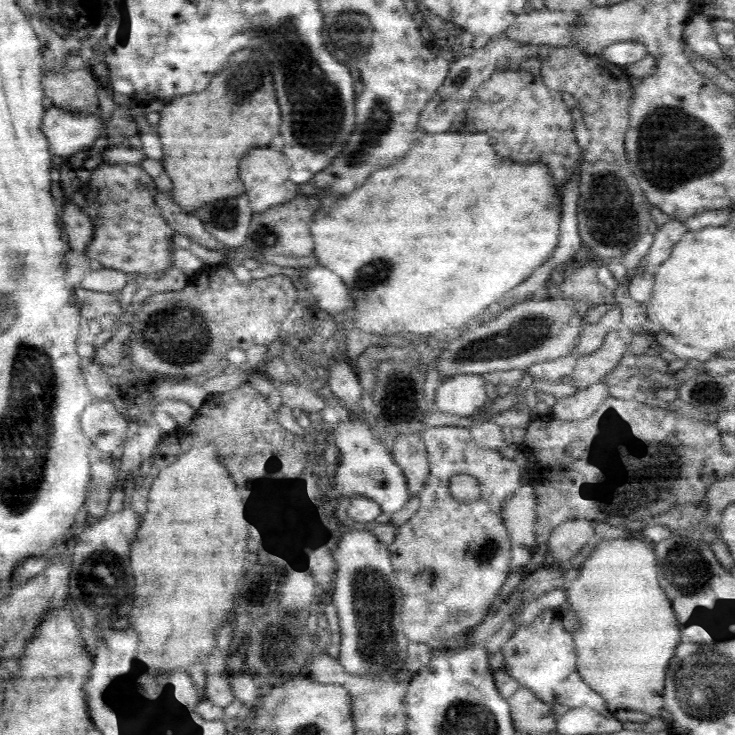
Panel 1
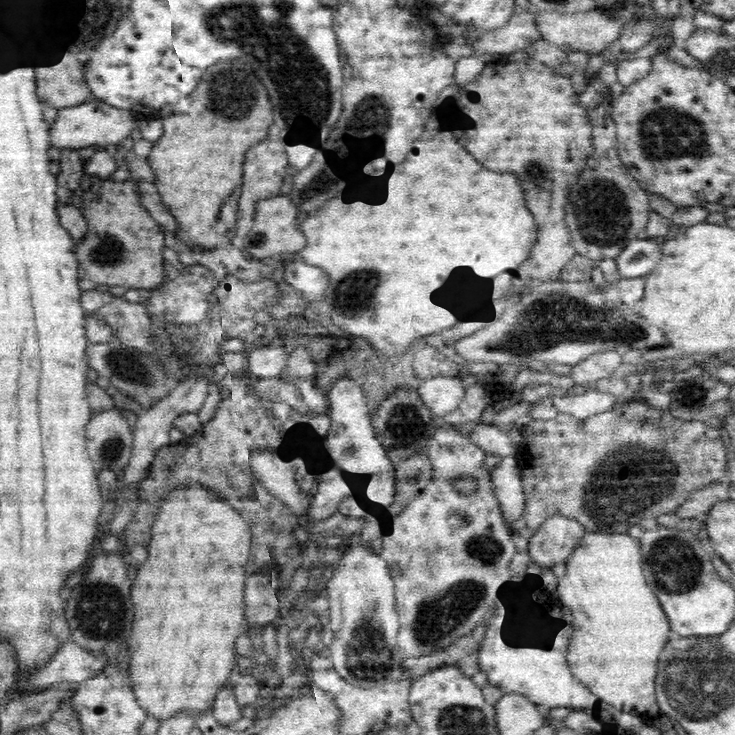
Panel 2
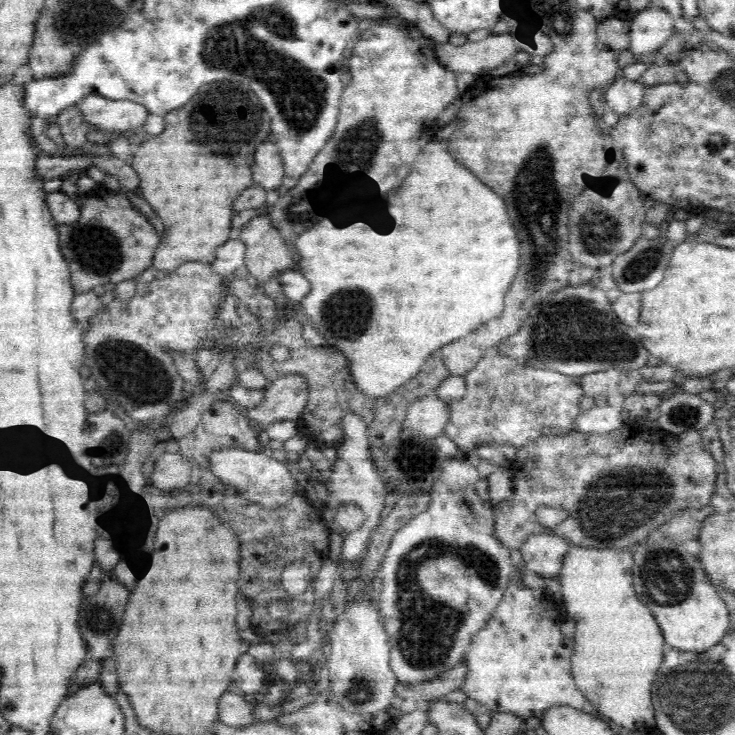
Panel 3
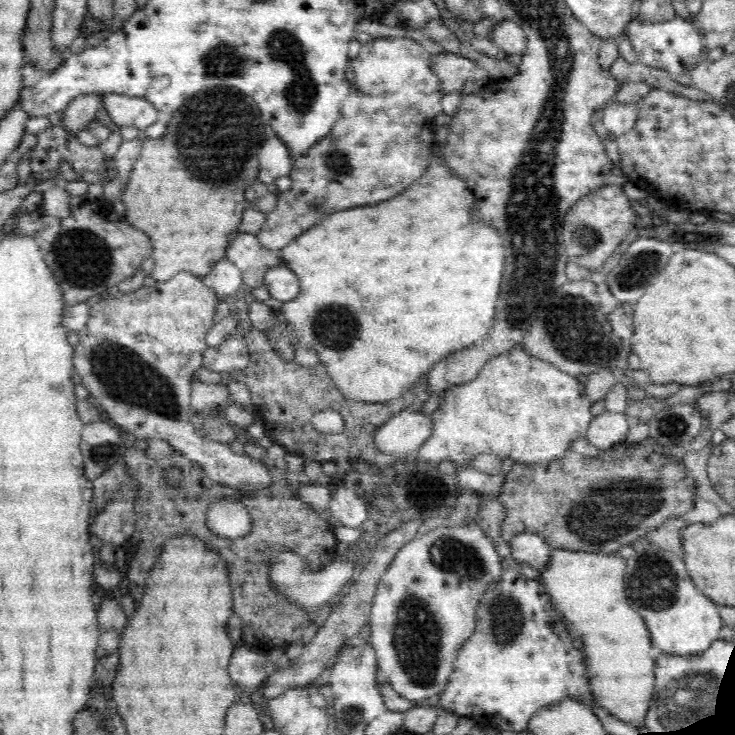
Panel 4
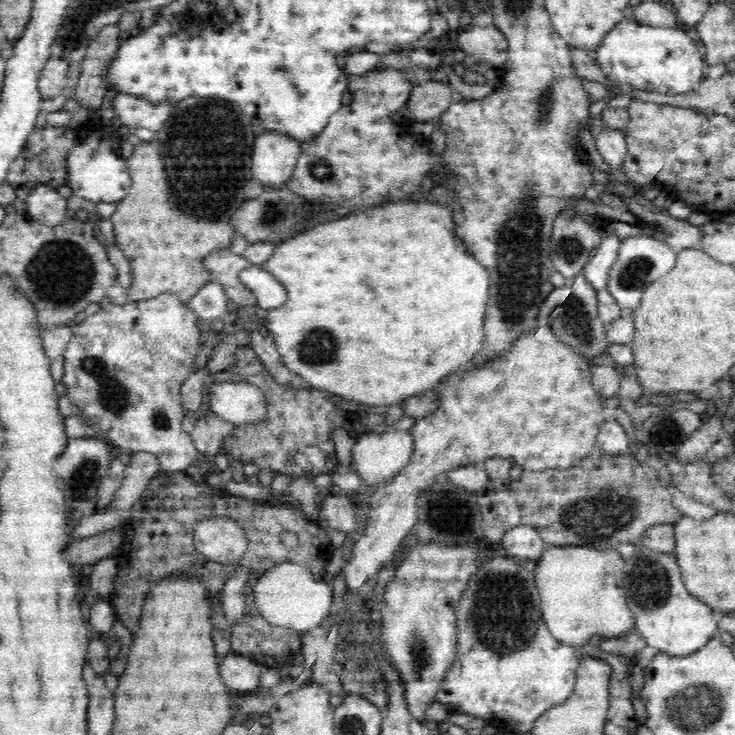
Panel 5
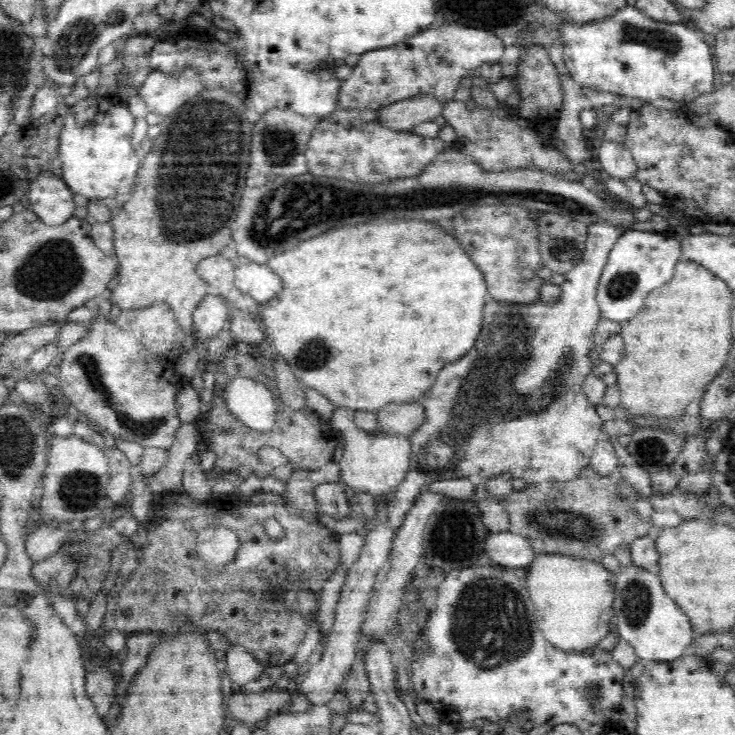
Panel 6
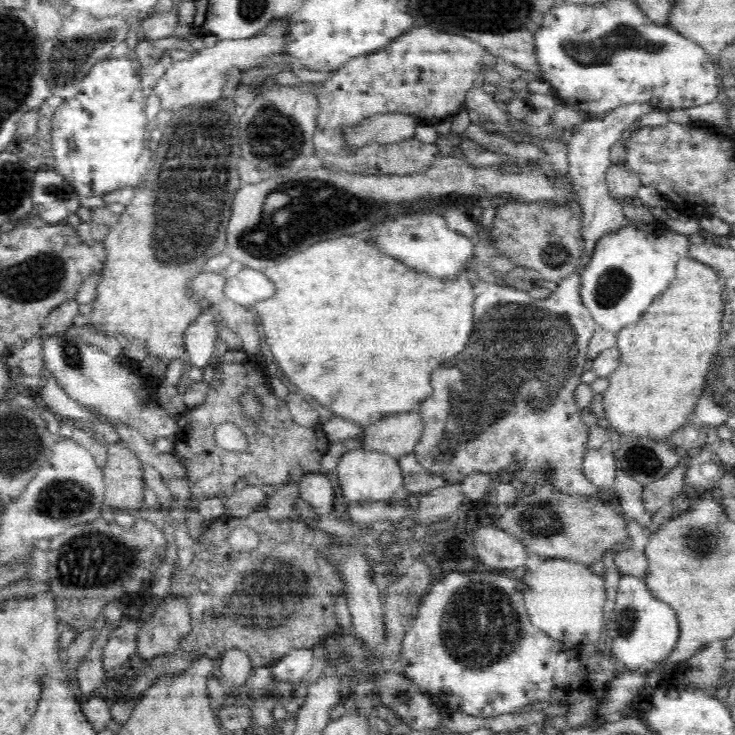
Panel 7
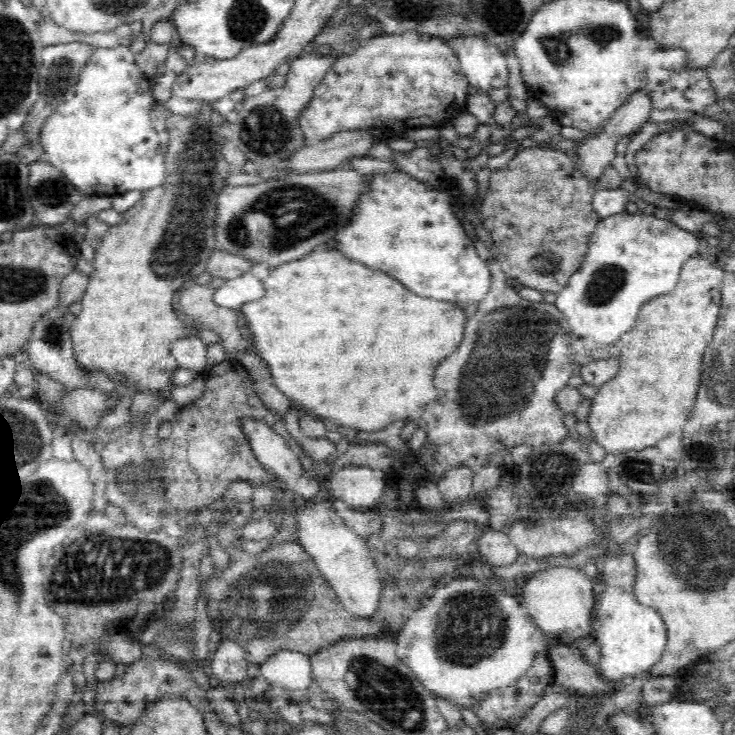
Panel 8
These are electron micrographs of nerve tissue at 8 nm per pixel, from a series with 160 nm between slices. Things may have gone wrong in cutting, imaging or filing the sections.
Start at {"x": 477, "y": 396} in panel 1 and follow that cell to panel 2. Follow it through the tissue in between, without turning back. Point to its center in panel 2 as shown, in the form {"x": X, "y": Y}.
{"x": 441, "y": 395}

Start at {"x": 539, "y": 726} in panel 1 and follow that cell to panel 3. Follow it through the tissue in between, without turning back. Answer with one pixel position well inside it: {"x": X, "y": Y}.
{"x": 504, "y": 728}

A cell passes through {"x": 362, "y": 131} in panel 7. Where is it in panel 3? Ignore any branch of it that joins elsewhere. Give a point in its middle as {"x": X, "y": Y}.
{"x": 472, "y": 59}

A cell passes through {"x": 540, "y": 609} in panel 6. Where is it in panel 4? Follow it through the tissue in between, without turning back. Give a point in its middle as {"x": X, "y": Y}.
{"x": 587, "y": 590}

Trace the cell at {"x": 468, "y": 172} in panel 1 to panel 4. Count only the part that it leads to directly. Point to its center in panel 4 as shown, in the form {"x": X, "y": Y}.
{"x": 387, "y": 290}

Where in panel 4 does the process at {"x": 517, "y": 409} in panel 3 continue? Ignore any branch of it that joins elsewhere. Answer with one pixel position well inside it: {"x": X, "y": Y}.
{"x": 518, "y": 408}

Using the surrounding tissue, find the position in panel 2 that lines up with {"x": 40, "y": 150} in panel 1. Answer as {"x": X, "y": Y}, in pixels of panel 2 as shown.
{"x": 42, "y": 158}

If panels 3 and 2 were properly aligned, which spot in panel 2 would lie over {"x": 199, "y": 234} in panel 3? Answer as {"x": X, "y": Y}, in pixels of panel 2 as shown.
{"x": 201, "y": 242}

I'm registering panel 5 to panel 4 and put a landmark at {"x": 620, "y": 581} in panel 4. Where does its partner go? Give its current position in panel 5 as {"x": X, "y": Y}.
{"x": 625, "y": 575}

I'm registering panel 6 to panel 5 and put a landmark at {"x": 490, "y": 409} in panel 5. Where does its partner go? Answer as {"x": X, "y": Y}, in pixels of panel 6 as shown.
{"x": 485, "y": 415}

